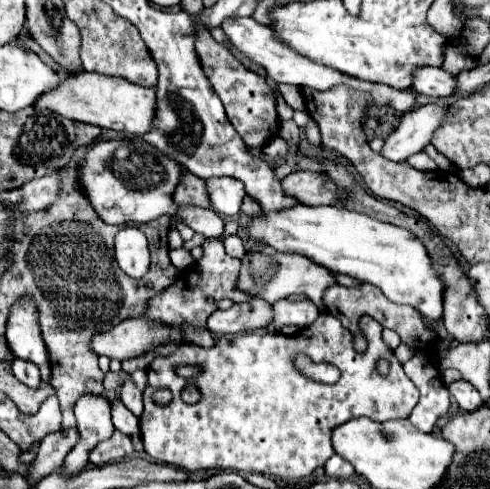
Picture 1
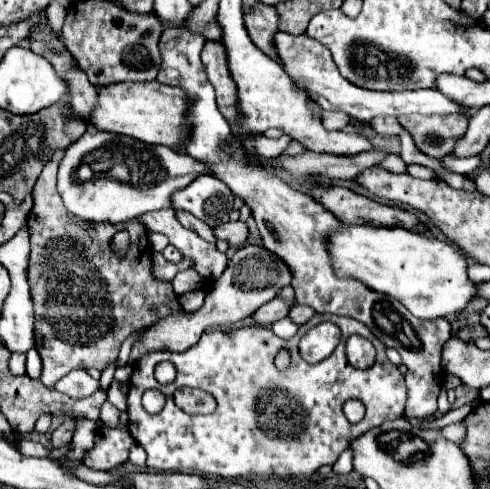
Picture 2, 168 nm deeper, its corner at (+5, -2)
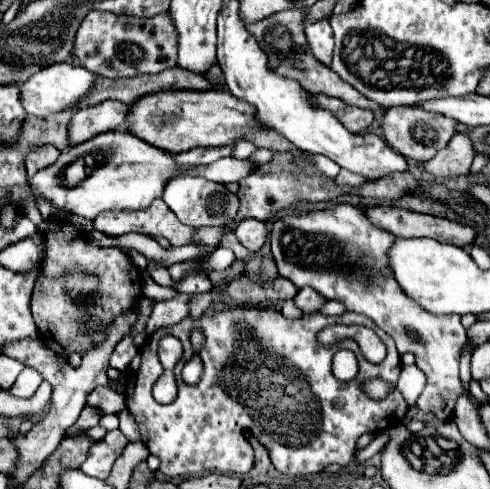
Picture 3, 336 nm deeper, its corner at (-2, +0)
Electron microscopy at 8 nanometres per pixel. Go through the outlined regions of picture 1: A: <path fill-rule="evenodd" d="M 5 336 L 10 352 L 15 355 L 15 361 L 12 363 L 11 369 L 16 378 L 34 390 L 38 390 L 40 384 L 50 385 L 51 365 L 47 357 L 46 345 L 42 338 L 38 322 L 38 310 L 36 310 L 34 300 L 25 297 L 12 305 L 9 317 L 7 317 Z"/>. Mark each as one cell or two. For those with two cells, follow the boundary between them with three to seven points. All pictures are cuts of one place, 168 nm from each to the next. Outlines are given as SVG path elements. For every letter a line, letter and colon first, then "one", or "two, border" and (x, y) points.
A: two, border (15, 358), (30, 360), (38, 369), (41, 383)

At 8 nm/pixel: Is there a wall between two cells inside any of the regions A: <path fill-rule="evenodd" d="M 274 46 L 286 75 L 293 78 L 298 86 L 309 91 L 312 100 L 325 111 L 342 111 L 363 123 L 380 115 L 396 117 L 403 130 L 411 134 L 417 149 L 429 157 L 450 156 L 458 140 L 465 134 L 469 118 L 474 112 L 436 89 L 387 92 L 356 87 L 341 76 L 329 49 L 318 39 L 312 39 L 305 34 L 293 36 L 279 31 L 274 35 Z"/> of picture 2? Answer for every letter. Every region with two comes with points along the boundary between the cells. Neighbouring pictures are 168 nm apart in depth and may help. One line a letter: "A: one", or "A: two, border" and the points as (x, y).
A: two, border (469, 116), (463, 113), (443, 115), (412, 113), (399, 114), (396, 117)

